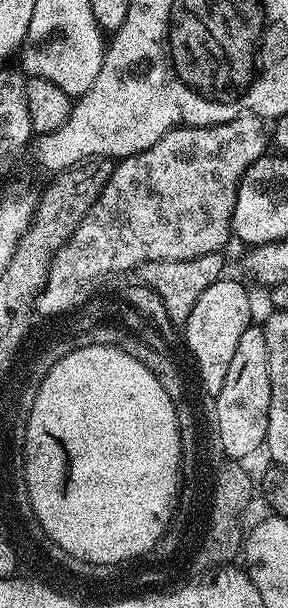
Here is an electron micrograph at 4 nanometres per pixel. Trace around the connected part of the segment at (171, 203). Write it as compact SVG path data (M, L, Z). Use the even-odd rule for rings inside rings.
M243 115L219 125L187 125L170 129L159 141L152 143L152 147L148 147L131 157L121 158L115 164L104 191L96 199L96 203L90 208L88 215L84 215L80 227L76 227L70 242L56 254L58 262L54 265L49 292L46 292L46 296L42 297L42 309L66 309L67 306L71 305L75 286L81 282L86 282L87 278L94 277L95 274L102 275L105 278L111 275L119 275L118 273L124 272L125 269L133 270L137 265L145 261L155 261L156 259L196 259L200 255L208 255L209 253L225 250L225 245L232 241L230 224L232 223L232 215L236 207L236 195L238 194L244 171L248 171L248 167L252 167L252 163L256 163L256 159L265 157L268 153L268 149L266 149L266 141L268 145L268 129L267 126L265 129L262 125L265 125L263 118L253 115Z

